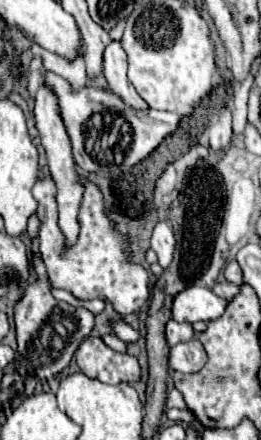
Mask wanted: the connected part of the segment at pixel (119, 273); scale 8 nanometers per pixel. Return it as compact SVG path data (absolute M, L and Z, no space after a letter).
M82 177L84 196L80 207L79 221L81 225L78 240L74 246L64 244L62 230L58 228L58 204L56 204L56 188L54 180L44 178L34 184L34 198L38 202L38 216L42 220L40 226L40 256L48 268L48 276L54 288L64 288L78 300L94 300L102 298L114 304L116 312L126 316L136 312L150 298L150 278L144 266L132 264L128 258L128 240L124 234L114 230L114 222L110 220L104 208L104 196L96 182Z

